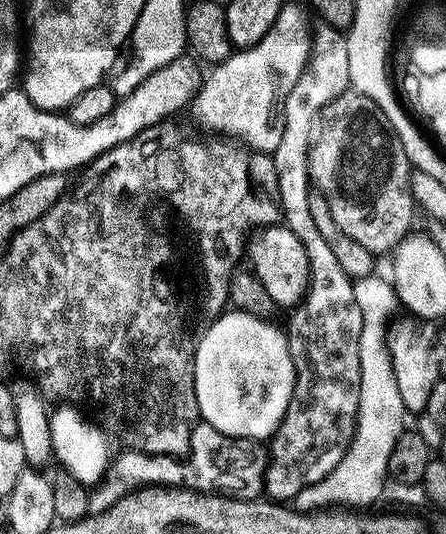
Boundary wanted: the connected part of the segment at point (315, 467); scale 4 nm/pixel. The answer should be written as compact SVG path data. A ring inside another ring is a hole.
M319 24L314 27L311 35L311 55L307 67L301 72L297 84L293 84L293 92L285 102L283 109L283 131L281 144L273 152L275 158L275 186L279 189L277 201L282 210L282 225L291 229L301 240L305 248L305 256L309 256L309 272L311 283L307 286L307 296L290 311L291 319L285 325L289 352L295 365L295 387L293 400L289 400L289 408L277 428L277 432L269 439L269 457L267 459L267 475L263 481L265 494L271 500L294 500L305 488L325 480L329 472L341 464L345 452L355 435L359 405L361 404L361 308L357 308L354 281L337 264L337 256L333 256L333 248L321 236L317 224L313 224L313 216L309 213L309 196L313 192L309 176L309 160L313 156L311 150L311 129L316 129L323 109L337 96L349 89L349 44L346 33L333 26Z

